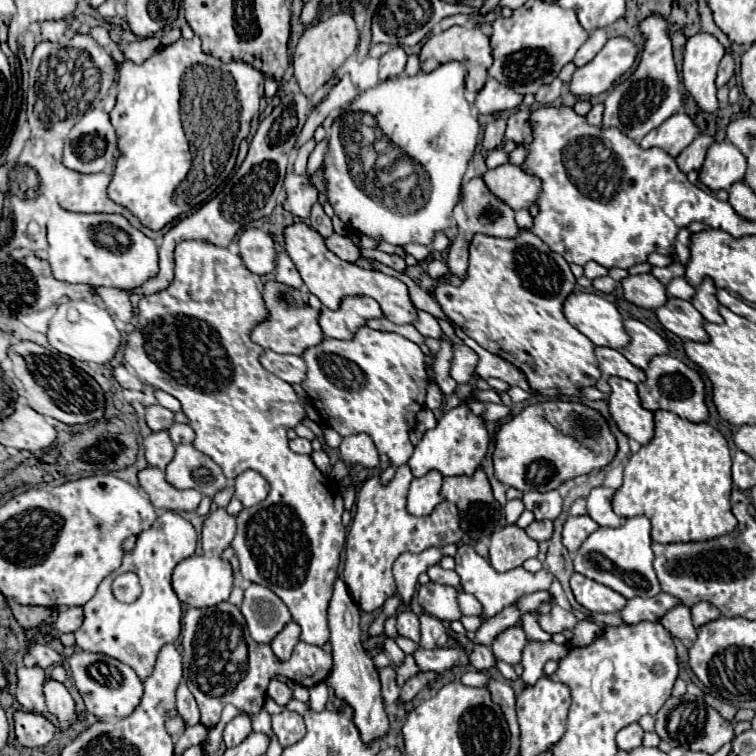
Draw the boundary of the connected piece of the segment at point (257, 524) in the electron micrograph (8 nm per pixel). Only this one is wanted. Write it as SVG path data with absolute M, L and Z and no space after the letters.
M186 240L186 242L180 242L174 250L174 260L176 260L176 274L174 274L174 280L172 284L166 288L166 290L160 290L156 294L150 294L150 296L142 296L140 304L138 304L138 320L136 320L136 328L132 334L128 334L128 340L126 340L126 346L124 346L124 362L128 366L132 366L138 374L138 378L144 382L144 384L150 384L158 390L164 390L168 394L172 394L176 400L180 400L182 404L182 412L188 416L190 420L190 426L192 430L196 432L196 438L194 438L194 448L200 450L202 454L210 456L226 474L226 478L234 478L238 474L242 474L244 470L258 470L268 482L270 482L270 494L268 498L256 506L256 508L244 508L238 516L236 516L236 538L232 540L232 548L238 556L238 562L240 562L240 574L254 582L254 584L260 584L260 586L266 586L270 588L276 596L282 598L282 602L288 606L294 622L298 622L298 626L302 628L302 640L308 642L308 644L316 644L316 646L322 646L326 640L328 640L328 624L326 624L326 608L328 608L328 600L330 600L330 594L332 594L332 582L336 578L336 568L338 568L338 562L340 562L340 552L342 552L342 546L344 546L344 540L346 540L346 532L344 532L344 524L342 524L342 512L344 512L344 502L342 502L342 496L338 492L338 486L333 485L333 481L322 474L310 460L310 456L302 456L302 454L296 454L288 448L288 438L286 438L286 432L288 428L294 428L296 424L302 422L302 418L306 416L304 408L300 406L292 386L280 378L276 378L274 374L270 374L268 370L264 370L258 362L258 356L264 352L258 344L254 344L250 340L250 330L266 316L266 308L264 308L264 302L262 302L262 296L260 296L260 290L256 286L256 278L254 274L244 266L242 258L228 252L226 248L218 248L214 244L208 244L208 242L202 242L202 240Z

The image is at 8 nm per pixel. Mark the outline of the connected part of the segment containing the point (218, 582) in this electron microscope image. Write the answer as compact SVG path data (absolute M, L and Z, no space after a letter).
M190 556L182 560L172 574L172 588L178 594L180 602L194 608L210 608L228 600L234 586L234 574L230 562L224 562L218 556Z

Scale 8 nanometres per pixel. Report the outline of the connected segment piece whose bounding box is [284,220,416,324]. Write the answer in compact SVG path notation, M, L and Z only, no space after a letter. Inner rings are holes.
M298 220L284 228L284 246L286 246L286 252L290 254L292 262L296 264L306 288L330 310L338 308L342 296L364 294L364 296L374 298L380 304L384 318L388 318L396 324L412 324L416 320L416 308L410 302L408 288L404 282L396 280L392 276L386 276L378 270L366 270L366 268L360 268L352 262L338 258L334 252L328 250L324 238L306 222Z

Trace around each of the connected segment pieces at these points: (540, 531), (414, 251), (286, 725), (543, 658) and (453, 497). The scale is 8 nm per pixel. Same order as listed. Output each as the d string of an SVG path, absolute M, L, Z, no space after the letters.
M534 520L528 528L526 528L526 534L530 538L534 538L536 542L542 542L542 540L548 540L552 536L552 520Z
M407 244L402 246L402 248L408 253L414 256L418 262L424 260L429 260L434 257L433 250L427 246L422 246L418 244Z
M288 710L272 716L272 730L274 730L280 746L284 746L284 748L296 744L306 734L302 716L298 716L296 712L288 712Z
M530 640L522 652L522 666L524 674L522 680L524 684L532 686L540 676L544 676L542 668L548 660L560 661L567 656L569 646L566 644L556 644L556 642L534 642Z
M478 468L470 478L444 478L440 494L460 508L462 530L470 534L468 538L472 542L478 542L482 536L494 532L494 526L500 520L500 504L496 500L492 504L492 488L482 468Z

